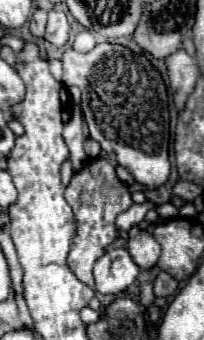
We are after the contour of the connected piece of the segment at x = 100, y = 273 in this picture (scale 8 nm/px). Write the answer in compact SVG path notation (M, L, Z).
M109 248L93 266L95 290L99 294L121 294L135 282L137 274L139 266L125 248Z

